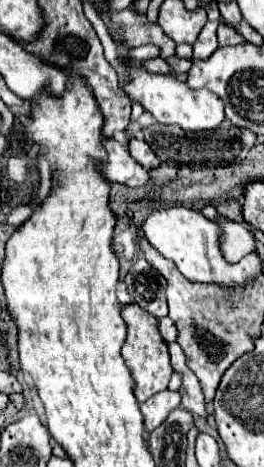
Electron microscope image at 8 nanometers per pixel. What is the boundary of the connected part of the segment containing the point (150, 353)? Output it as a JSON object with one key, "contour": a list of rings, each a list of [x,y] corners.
{"contour":[[[135,304],[123,306],[121,314],[123,314],[123,320],[127,324],[127,340],[123,344],[123,358],[125,358],[125,364],[127,364],[133,380],[135,380],[135,388],[133,388],[135,398],[139,402],[145,402],[153,394],[167,390],[167,384],[171,380],[173,370],[169,364],[167,344],[157,330],[157,320],[151,314],[147,314],[141,306],[135,306]]]}

